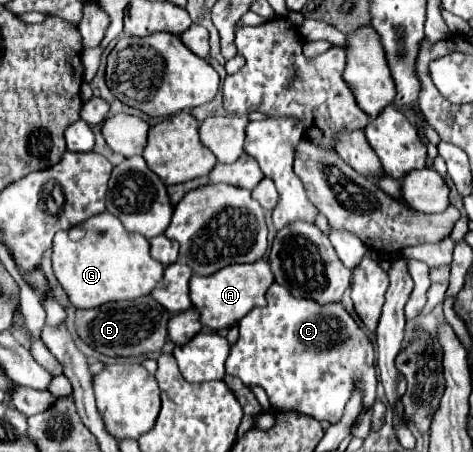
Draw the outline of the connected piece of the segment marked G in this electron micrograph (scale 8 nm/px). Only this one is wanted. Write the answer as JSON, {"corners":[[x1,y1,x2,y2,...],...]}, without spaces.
{"corners":[[105,211,83,221,79,229,83,229,79,239,71,239,69,231,59,231,55,235,51,255,55,277,77,309,91,309,107,301,143,297,149,295,161,281,163,265,151,259,147,239,139,233,129,233,115,215]]}

